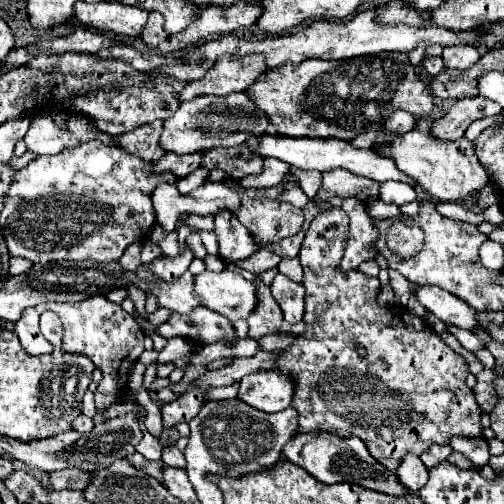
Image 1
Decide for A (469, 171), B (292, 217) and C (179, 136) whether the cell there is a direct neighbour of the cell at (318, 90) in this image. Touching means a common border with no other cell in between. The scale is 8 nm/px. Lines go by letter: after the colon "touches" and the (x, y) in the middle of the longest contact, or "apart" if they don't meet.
A: touches (425, 117)
B: apart
C: touches (259, 109)

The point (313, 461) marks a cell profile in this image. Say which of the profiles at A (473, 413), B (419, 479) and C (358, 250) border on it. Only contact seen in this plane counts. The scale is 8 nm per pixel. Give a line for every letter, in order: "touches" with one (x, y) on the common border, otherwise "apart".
A: touches (356, 437)
B: touches (400, 482)
C: apart

